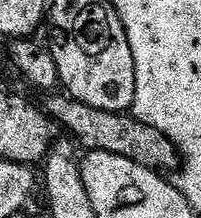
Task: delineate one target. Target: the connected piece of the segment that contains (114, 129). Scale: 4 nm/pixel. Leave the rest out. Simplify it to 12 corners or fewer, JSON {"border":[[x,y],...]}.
{"border":[[55,91],[45,104],[84,150],[156,171],[179,149],[130,112],[110,113]]}

